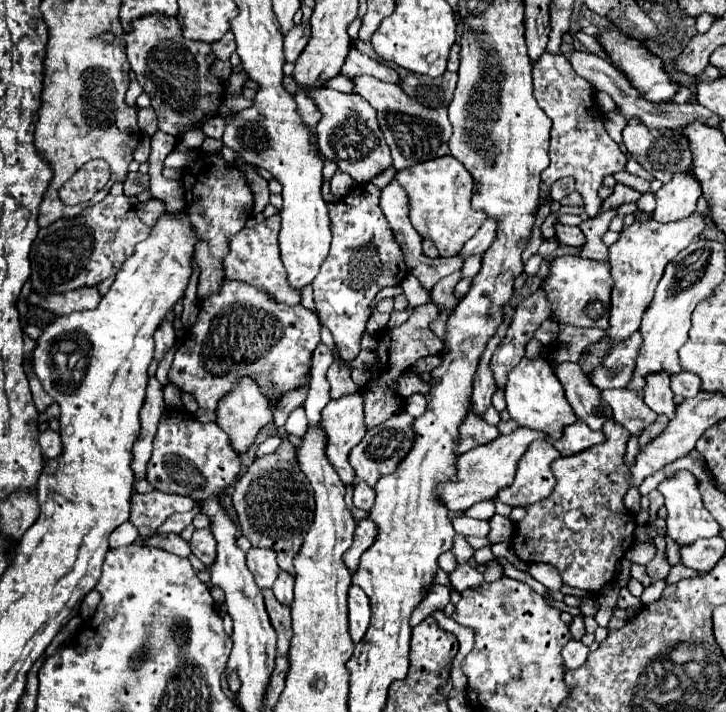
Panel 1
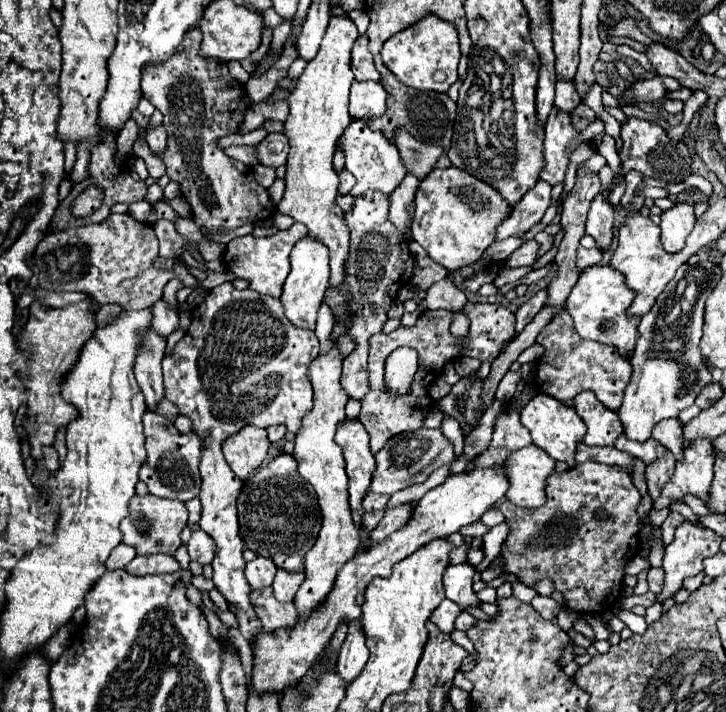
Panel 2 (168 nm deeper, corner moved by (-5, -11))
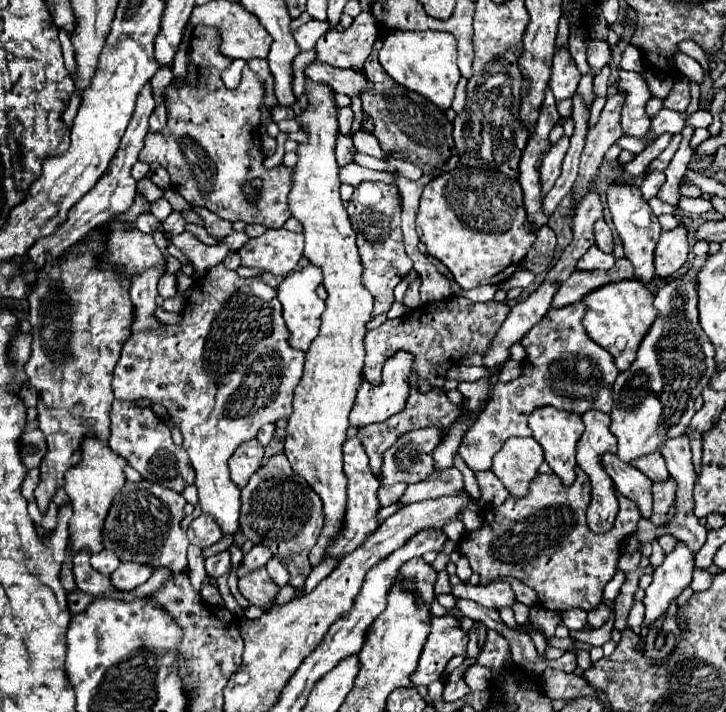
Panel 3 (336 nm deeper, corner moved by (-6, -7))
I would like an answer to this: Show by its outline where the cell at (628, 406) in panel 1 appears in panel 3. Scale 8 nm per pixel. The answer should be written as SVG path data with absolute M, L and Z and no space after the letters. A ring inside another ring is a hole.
M653 452L649 456L641 456L639 460L635 460L633 464L639 472L643 472L651 482L665 482L669 478L665 460L661 456L661 452Z

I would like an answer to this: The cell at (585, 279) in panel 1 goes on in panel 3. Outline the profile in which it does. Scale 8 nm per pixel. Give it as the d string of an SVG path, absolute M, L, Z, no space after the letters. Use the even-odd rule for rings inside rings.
M621 280L615 284L607 284L583 298L583 302L587 304L583 326L591 340L603 346L613 356L619 372L625 372L635 362L643 334L649 332L651 324L659 316L659 312L655 312L653 308L653 298L655 296L643 284L639 284L639 280Z

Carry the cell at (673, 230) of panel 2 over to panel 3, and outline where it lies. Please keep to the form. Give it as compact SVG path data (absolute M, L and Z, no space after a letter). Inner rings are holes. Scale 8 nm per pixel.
M677 226L675 230L661 232L661 238L655 248L655 274L661 280L669 278L673 272L683 268L683 264L687 262L687 254L689 238L685 228Z

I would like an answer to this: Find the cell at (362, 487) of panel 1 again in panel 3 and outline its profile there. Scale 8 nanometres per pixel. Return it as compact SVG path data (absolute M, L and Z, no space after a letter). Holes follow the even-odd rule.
M393 484L391 488L379 488L379 502L381 502L381 506L389 506L389 504L393 504L393 502L397 502L399 500L399 496L403 496L403 492L405 492L405 488L407 488L407 484Z

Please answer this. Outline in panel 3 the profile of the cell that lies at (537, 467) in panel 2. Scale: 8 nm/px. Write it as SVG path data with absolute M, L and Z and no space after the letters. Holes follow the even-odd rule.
M511 438L493 456L491 472L513 496L525 496L529 482L543 464L543 450L533 438Z

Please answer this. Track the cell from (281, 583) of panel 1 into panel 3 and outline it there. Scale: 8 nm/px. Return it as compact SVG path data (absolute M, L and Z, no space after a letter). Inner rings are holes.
M273 556L273 558L265 564L265 568L267 568L269 576L273 578L273 582L275 582L277 586L285 586L285 584L289 582L289 572L287 572L287 568L283 566L283 562L281 562L279 558Z

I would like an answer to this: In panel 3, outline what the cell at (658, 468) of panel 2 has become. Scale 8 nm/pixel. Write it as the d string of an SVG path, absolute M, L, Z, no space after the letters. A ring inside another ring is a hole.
M669 478L665 482L653 484L653 516L651 522L657 528L663 528L667 524L667 512L675 502L675 482Z

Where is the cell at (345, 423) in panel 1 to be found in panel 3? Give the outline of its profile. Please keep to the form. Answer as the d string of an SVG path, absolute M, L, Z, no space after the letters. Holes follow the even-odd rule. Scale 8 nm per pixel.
M351 438L343 444L343 460L345 460L345 474L349 480L347 486L347 508L345 508L345 516L343 516L343 528L341 528L341 536L337 536L337 540L331 542L329 550L325 552L325 558L333 558L333 560L341 560L343 556L347 556L351 550L355 550L367 536L367 532L373 532L379 526L377 520L377 512L379 512L379 500L377 500L377 488L379 488L379 480L375 476L371 476L373 472L369 470L369 460L367 454L363 450L363 444L357 438Z

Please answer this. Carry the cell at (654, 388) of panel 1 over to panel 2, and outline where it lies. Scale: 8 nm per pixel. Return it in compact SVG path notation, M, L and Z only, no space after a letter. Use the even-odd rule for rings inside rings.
M670 418L670 420L662 420L658 426L654 426L652 436L666 446L668 450L672 450L672 454L676 456L676 460L682 460L682 444L684 444L684 436L682 436L682 424L678 418Z

